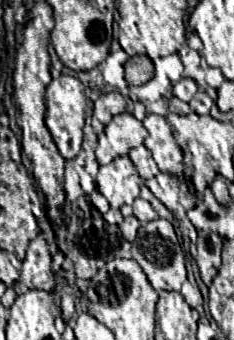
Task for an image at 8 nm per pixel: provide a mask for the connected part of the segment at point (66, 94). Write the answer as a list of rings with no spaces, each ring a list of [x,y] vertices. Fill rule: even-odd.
[[[62,74],[54,78],[46,86],[46,126],[60,150],[60,154],[68,158],[76,158],[82,144],[82,128],[84,128],[84,106],[86,106],[86,94],[84,84],[68,74]]]

